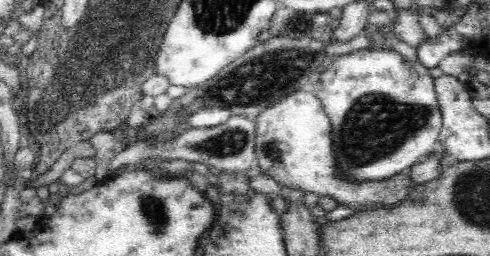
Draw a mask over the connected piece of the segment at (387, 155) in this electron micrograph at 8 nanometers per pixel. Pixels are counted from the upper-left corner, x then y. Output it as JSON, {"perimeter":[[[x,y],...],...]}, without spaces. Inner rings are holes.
{"perimeter":[[[374,47],[339,56],[320,73],[318,82],[311,91],[320,99],[331,120],[331,138],[337,168],[347,180],[386,180],[411,168],[422,155],[428,155],[439,147],[443,116],[434,79],[420,62],[407,60],[392,49]]]}

